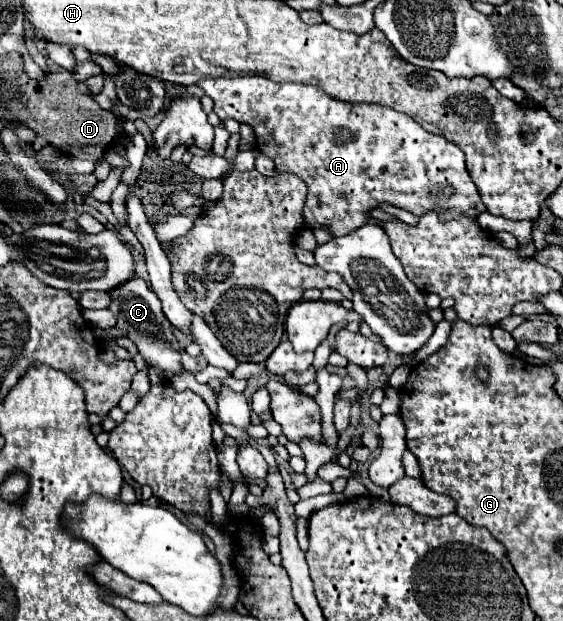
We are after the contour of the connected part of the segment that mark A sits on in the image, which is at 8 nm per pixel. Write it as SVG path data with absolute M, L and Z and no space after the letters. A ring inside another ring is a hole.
M260 75L222 79L208 77L200 81L198 87L202 87L204 93L212 97L214 113L222 121L236 119L238 123L246 123L254 129L258 149L276 163L278 171L292 173L304 179L304 183L308 185L308 195L302 217L308 229L322 227L328 229L332 237L348 235L350 231L362 227L370 219L370 211L374 211L382 203L406 209L416 217L422 217L428 211L438 211L438 215L446 221L462 215L476 219L480 213L486 211L478 189L466 171L462 149L442 135L432 135L424 131L412 117L404 113L378 105L344 105L342 101L332 101L332 97L324 97L316 87L300 83L278 85ZM444 185L452 187L452 197L448 201L432 201L432 189Z

